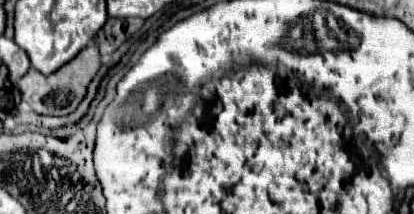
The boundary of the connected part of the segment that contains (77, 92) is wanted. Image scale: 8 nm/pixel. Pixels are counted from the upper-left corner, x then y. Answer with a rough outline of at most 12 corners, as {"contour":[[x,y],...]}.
{"contour":[[91,41],[53,75],[21,77],[23,99],[39,115],[69,115],[101,67]]}

